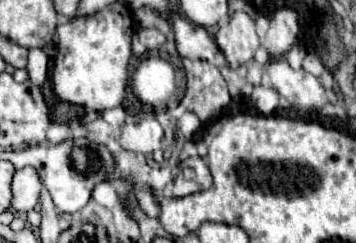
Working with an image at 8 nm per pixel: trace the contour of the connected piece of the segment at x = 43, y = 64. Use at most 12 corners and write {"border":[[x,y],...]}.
{"border":[[30,49],[28,73],[34,85],[46,81],[48,57],[42,49]]}

